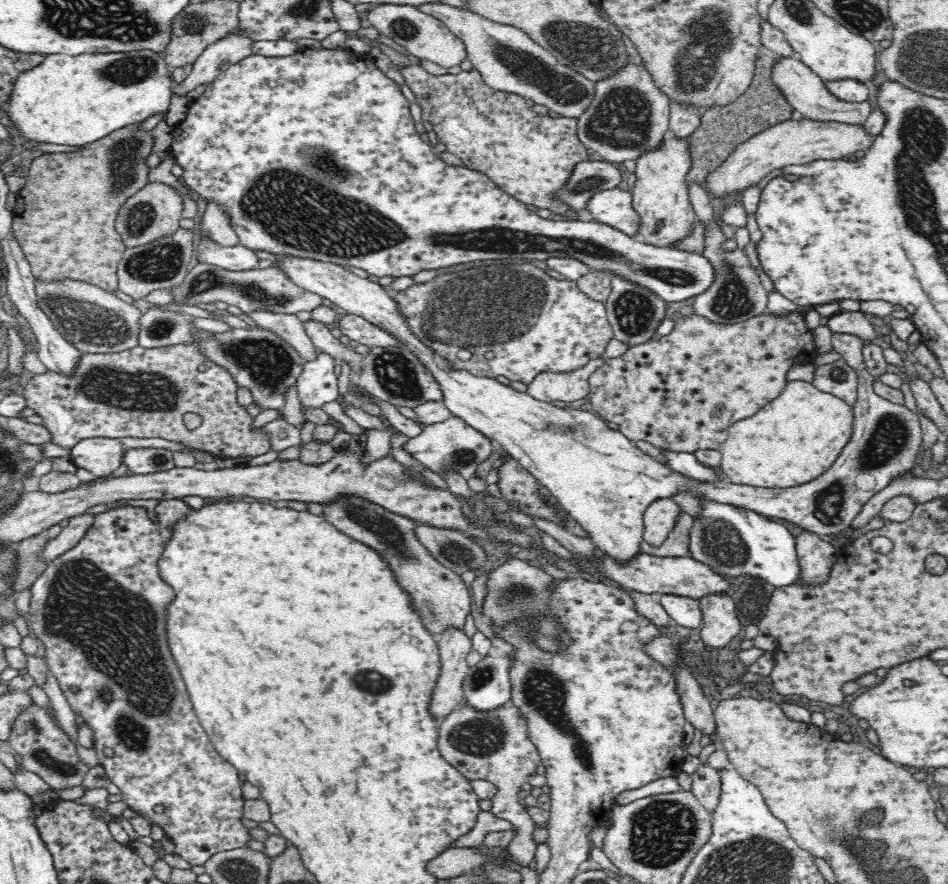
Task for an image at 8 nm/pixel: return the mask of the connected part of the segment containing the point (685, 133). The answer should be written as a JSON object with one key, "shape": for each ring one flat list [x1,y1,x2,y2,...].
{"shape":[[678,99,670,100,669,109,669,131,681,138,689,138,697,130,705,112,696,103]]}

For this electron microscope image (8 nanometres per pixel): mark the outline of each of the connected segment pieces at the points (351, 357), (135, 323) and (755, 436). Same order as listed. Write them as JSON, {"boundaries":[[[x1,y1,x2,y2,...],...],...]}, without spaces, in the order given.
{"boundaries":[[[311,318,301,321,301,323,309,339,318,350,334,356,336,360,347,360,352,374,359,373,359,370,363,367,364,355,358,355,352,347,346,347,340,343,340,340,332,335,330,328,323,322]],[[77,281,36,284,38,303,54,326,81,352,115,353,138,346,142,312,114,293]],[[788,381,782,392,754,416,735,422,727,430,726,440,717,448,721,453,719,467,732,484,760,488,792,488,806,484,824,474,842,448,848,444,854,428,853,407,845,400,820,392,811,382]]]}

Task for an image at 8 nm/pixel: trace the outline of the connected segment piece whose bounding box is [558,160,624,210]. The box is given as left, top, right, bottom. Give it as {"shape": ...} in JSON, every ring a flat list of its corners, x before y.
{"shape":[[606,160,582,161,576,164,568,184,558,192,558,199,576,210,583,210,594,194,614,190,622,180,622,170,614,163]]}

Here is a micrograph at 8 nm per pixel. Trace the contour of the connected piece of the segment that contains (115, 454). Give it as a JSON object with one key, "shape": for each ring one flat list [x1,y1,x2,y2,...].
{"shape":[[86,438,72,447,71,460,96,477,108,477,124,460,127,448,115,438]]}

